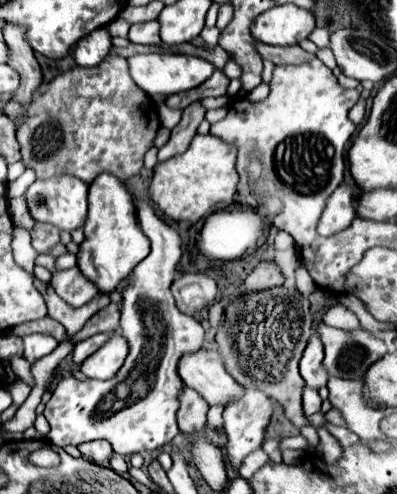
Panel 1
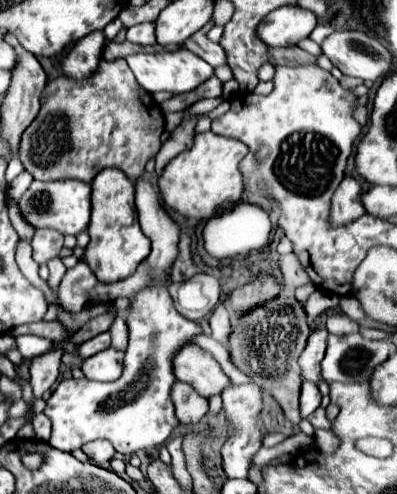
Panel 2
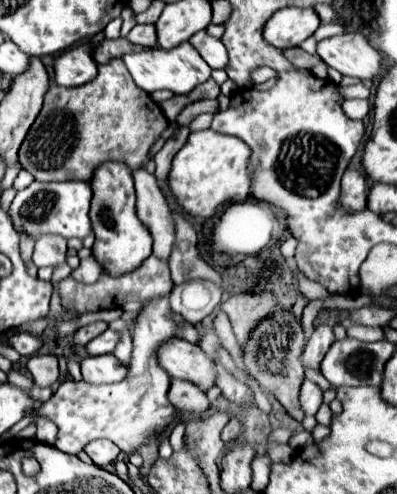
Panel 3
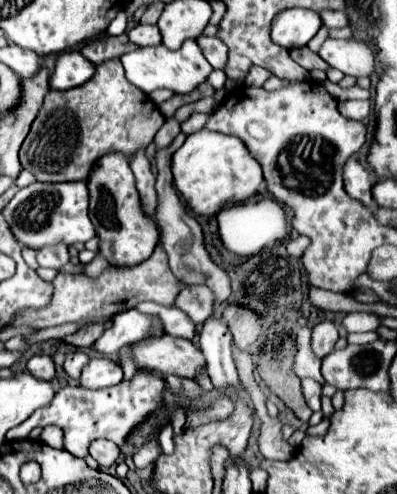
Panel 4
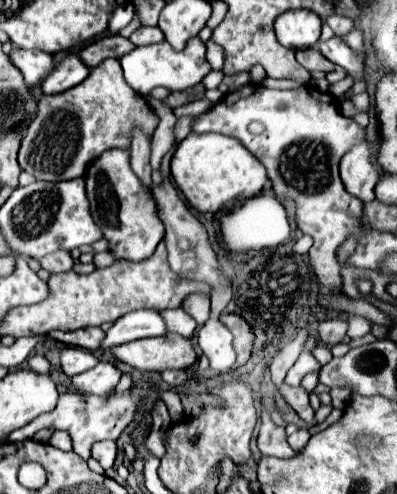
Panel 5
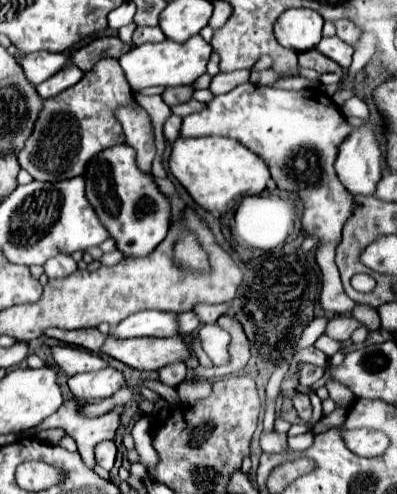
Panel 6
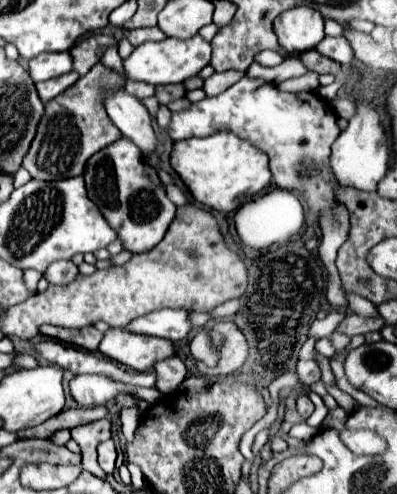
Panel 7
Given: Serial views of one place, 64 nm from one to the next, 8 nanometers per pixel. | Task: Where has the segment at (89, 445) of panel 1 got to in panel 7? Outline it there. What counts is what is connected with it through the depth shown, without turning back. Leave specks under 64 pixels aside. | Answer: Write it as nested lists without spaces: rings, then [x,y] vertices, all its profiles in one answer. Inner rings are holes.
[[[106,440],[98,446],[98,464],[104,468],[104,472],[112,474],[114,472],[114,462],[116,462],[116,448],[112,440]]]

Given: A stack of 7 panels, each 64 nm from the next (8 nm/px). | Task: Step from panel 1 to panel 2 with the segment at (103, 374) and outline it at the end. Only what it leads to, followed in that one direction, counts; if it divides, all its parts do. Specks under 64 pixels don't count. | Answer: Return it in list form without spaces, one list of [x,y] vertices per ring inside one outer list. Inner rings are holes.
[[[108,348],[96,356],[90,356],[82,362],[82,372],[88,380],[98,380],[98,382],[112,382],[122,376],[122,358],[124,354]]]

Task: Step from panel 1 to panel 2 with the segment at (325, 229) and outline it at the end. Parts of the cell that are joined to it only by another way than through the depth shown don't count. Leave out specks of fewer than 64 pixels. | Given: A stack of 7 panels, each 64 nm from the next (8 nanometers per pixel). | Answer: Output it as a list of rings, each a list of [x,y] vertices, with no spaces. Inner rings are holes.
[[[344,176],[340,182],[334,198],[332,198],[332,222],[334,224],[348,224],[362,214],[366,214],[362,206],[362,184],[354,176]]]

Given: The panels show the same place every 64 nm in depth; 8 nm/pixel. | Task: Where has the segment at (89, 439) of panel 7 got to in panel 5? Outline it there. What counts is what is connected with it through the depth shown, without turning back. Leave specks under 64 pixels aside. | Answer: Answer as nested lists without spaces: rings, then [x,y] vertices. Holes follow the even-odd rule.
[[[140,382],[140,384],[132,386],[130,392],[122,394],[122,396],[118,396],[116,392],[108,394],[108,396],[92,396],[92,394],[78,394],[78,392],[62,394],[60,400],[58,400],[58,406],[52,412],[48,412],[44,416],[38,416],[32,424],[28,424],[24,428],[18,428],[8,438],[12,442],[20,442],[20,440],[32,438],[42,428],[66,430],[70,434],[70,438],[72,438],[74,452],[82,460],[90,460],[90,450],[92,450],[94,442],[98,442],[98,440],[116,440],[120,436],[120,432],[130,424],[136,408],[138,408],[138,404],[146,396],[146,390],[148,390],[148,384]]]

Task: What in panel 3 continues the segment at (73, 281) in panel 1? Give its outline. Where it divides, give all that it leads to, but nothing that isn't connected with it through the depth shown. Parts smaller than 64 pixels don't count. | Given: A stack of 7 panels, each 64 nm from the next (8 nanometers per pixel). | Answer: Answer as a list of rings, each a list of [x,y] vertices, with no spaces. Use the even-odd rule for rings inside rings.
[[[84,258],[84,260],[80,260],[80,266],[72,272],[80,282],[86,282],[86,284],[94,284],[98,278],[100,278],[100,274],[102,274],[102,266],[100,266],[100,262],[96,260],[96,258]]]

